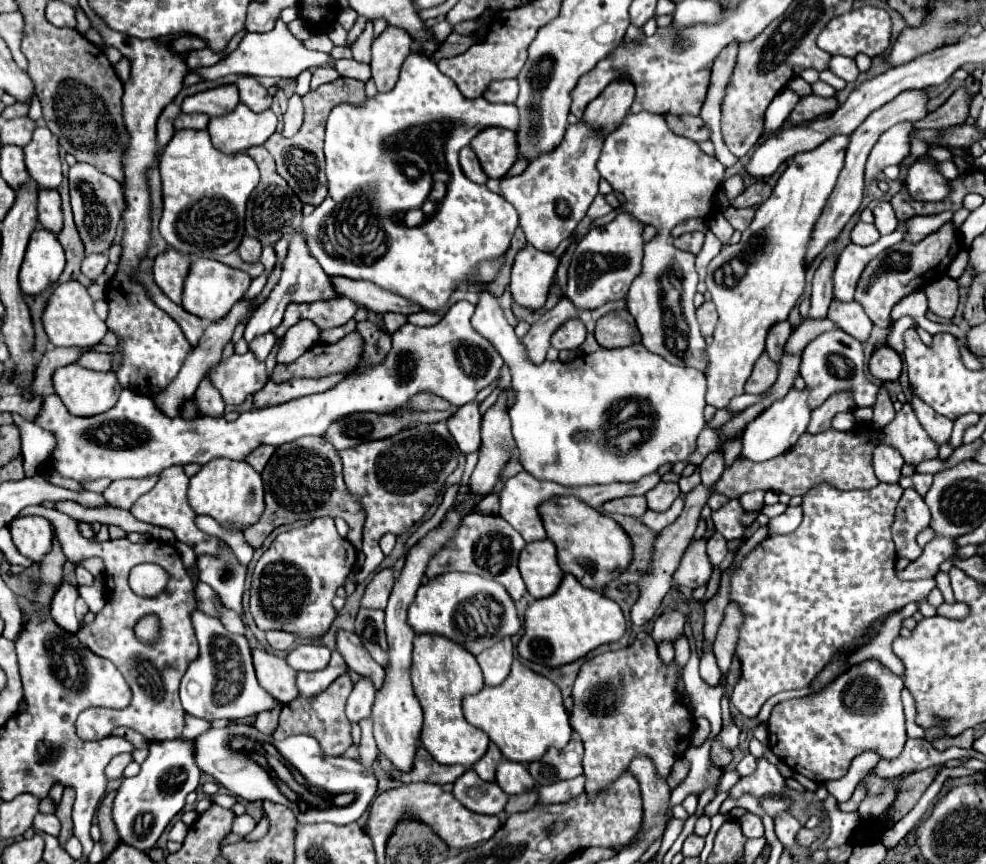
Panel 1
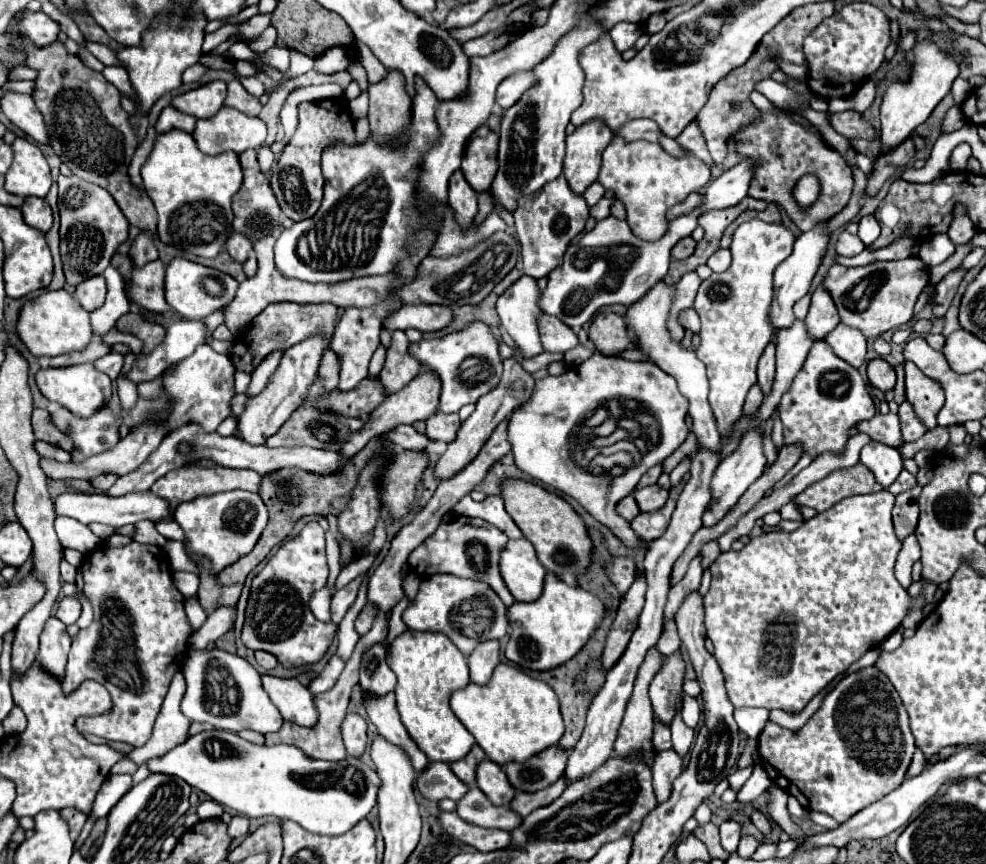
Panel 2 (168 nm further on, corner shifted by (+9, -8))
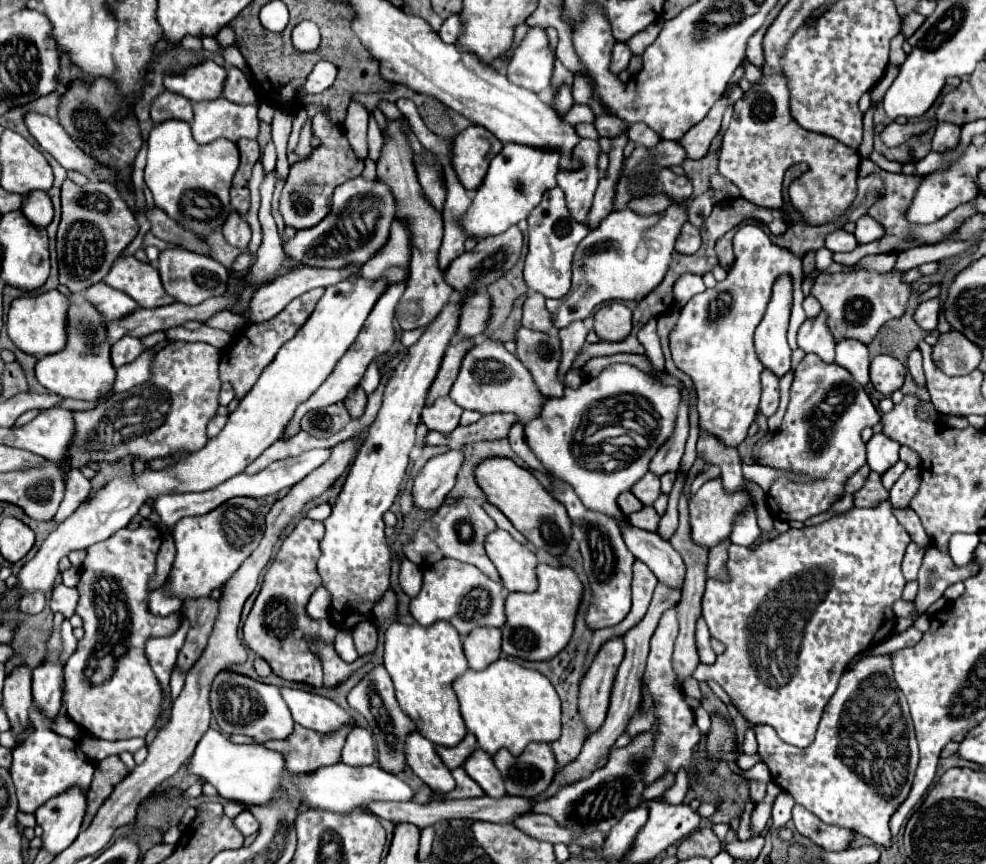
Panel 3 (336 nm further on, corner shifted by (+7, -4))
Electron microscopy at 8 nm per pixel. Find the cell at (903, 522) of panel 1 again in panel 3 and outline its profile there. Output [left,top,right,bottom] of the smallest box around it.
[889,468,921,509]

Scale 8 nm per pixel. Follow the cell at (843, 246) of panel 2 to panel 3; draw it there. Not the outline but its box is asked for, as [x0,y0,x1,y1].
[825,229,857,251]

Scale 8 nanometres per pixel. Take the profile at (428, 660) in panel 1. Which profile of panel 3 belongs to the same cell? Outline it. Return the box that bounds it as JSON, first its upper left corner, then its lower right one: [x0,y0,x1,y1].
[383,615,469,745]

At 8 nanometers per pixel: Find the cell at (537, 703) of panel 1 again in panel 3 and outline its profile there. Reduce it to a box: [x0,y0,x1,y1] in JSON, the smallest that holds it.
[453,659,561,755]

